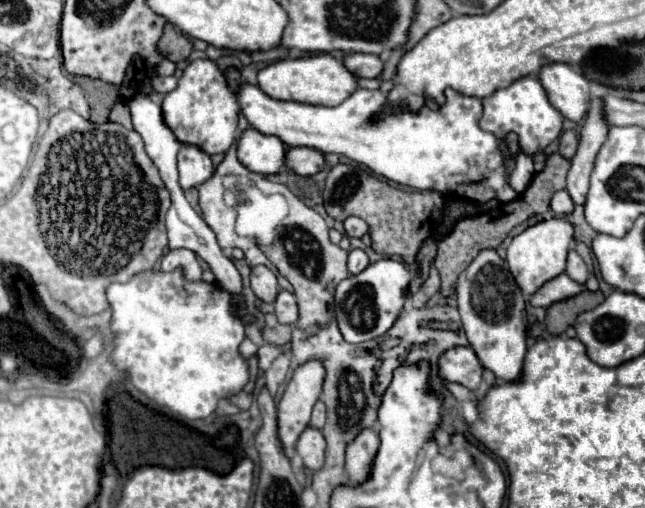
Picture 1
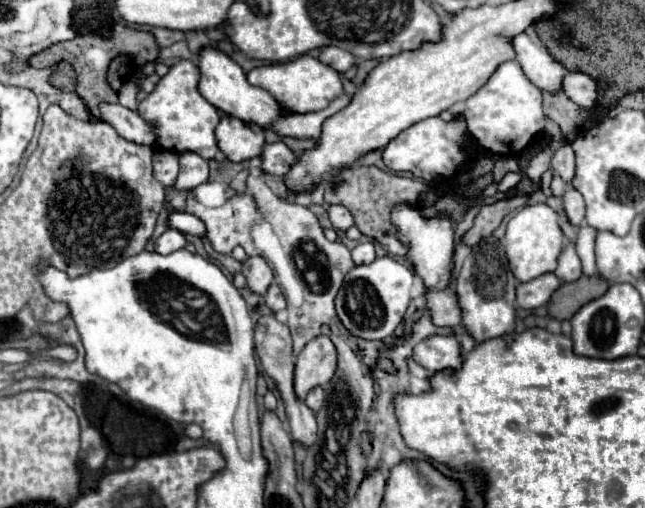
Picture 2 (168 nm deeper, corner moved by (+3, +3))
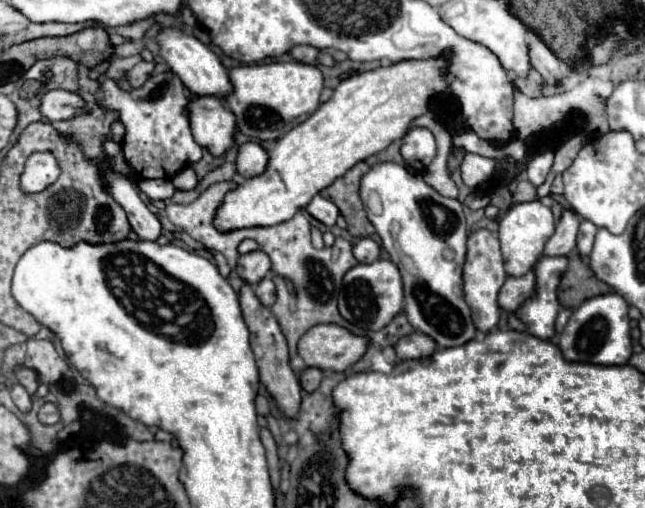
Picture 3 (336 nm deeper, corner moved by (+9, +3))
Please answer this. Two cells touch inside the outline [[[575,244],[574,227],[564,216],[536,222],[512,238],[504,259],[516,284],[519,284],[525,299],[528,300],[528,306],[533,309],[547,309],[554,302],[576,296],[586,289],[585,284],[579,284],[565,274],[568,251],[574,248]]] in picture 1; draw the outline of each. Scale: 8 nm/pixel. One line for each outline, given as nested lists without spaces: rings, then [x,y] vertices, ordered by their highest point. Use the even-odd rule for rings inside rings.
[[[564,216],[536,222],[512,238],[504,259],[525,299],[528,300],[532,293],[548,280],[565,273],[568,251],[574,248],[575,244],[574,227]]]
[[[565,273],[548,280],[542,284],[528,299],[528,306],[533,309],[546,308],[559,300],[576,296],[581,290],[586,289],[585,284],[579,284]]]

